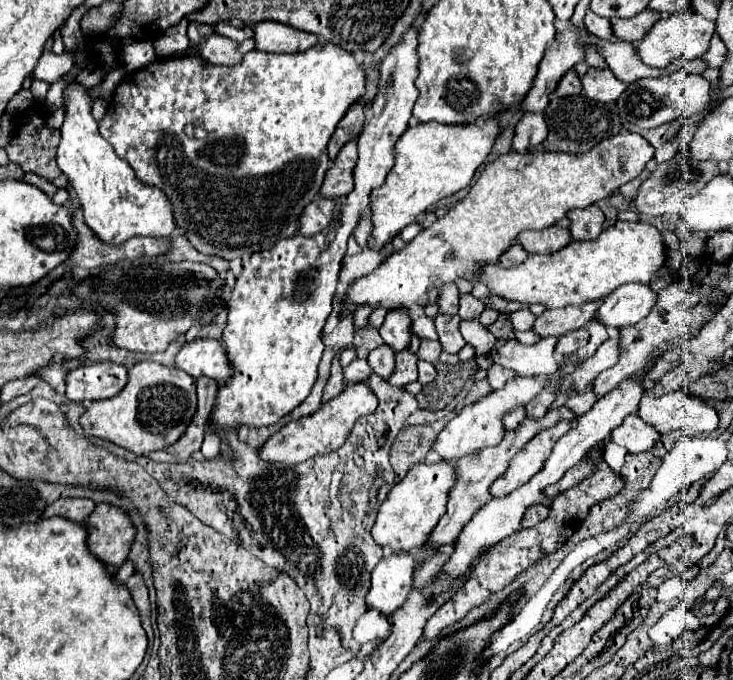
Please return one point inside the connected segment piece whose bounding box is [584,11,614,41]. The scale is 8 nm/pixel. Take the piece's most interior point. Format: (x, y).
(594, 23)

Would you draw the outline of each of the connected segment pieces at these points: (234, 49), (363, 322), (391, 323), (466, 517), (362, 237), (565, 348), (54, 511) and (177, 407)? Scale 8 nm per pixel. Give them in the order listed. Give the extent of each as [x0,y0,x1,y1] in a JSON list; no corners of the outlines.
[[194,35,254,65],[354,305,372,331],[380,311,410,353],[430,407,574,545],[354,215,372,249],[556,329,588,357],[44,497,96,521],[80,361,196,455]]

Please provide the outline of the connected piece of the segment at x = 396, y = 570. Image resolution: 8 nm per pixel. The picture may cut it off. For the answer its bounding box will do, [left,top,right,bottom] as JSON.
[366,555,414,615]

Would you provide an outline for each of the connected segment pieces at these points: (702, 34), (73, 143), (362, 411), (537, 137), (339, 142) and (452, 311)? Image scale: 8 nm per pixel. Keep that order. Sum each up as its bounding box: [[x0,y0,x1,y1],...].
[[638,11,716,69],[56,79,178,245],[260,381,378,463],[514,113,548,153],[328,103,364,161],[438,285,460,315]]

